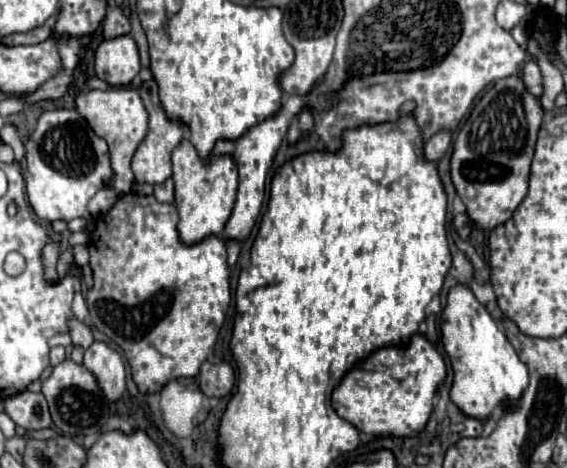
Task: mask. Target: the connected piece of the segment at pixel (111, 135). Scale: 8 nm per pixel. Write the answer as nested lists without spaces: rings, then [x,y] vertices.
[[[87,90],[85,94],[77,96],[77,112],[89,122],[95,134],[107,140],[111,150],[111,162],[113,162],[113,188],[115,192],[127,194],[133,186],[133,172],[131,172],[131,158],[141,144],[141,140],[147,134],[147,110],[141,102],[141,96],[137,90]]]

